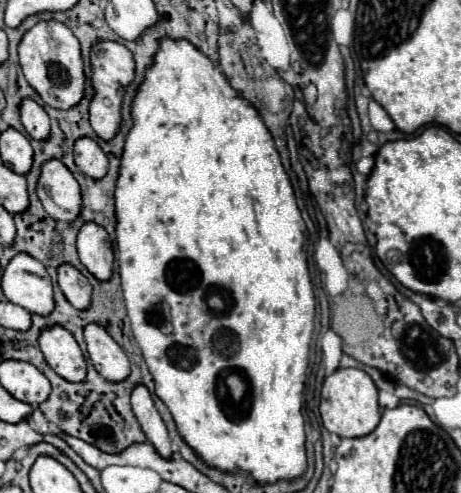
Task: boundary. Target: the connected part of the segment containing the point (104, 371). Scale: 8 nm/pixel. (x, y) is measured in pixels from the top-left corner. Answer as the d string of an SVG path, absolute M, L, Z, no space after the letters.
M95 323L85 325L83 335L89 359L97 373L107 381L123 381L129 375L129 359L115 343L115 339L101 325Z

